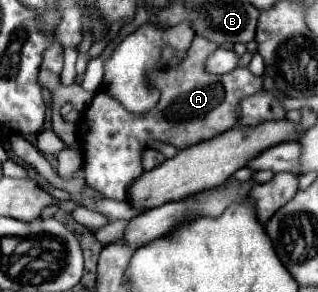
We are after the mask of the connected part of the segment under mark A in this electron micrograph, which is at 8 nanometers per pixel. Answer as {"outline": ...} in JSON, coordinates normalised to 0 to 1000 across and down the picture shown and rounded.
{"outline":[[[610,127],[585,202],[553,243],[484,243],[472,284],[509,318],[503,353],[459,394],[403,387],[365,339],[333,318],[302,318],[289,360],[264,380],[252,428],[258,531],[270,572],[270,627],[321,668],[396,688],[403,640],[453,592],[447,524],[465,483],[535,490],[560,510],[597,503],[623,483],[679,469],[730,442],[748,414],[742,373],[761,332],[799,325],[824,305],[824,271],[780,250],[780,236],[736,236],[711,257],[660,257],[642,243],[648,195],[679,168],[642,127]]]}

